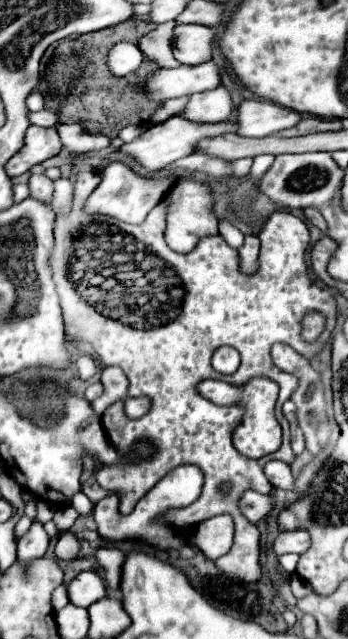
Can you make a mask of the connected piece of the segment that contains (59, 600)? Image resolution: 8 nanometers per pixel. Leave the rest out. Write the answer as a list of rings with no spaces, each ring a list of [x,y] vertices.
[[[62,584],[62,586],[58,586],[56,590],[54,590],[54,596],[52,596],[52,606],[54,606],[54,610],[58,612],[62,606],[66,606],[70,600],[68,600],[68,592],[66,592],[66,584]]]

